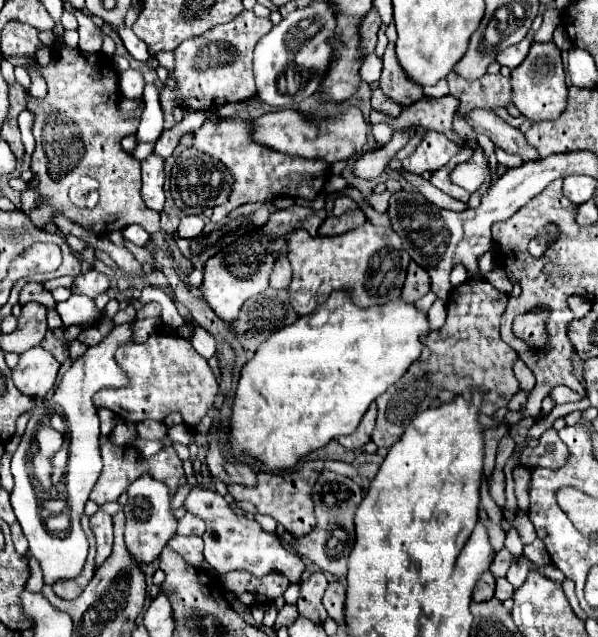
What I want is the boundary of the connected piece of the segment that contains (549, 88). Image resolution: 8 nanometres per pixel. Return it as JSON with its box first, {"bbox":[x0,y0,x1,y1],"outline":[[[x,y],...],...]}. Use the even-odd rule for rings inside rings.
{"bbox":[512,43,568,121],"outline":[[[532,43],[530,53],[512,71],[512,101],[518,107],[518,111],[532,121],[546,121],[556,119],[566,109],[568,101],[568,87],[564,81],[564,67],[560,49],[554,43]]]}

